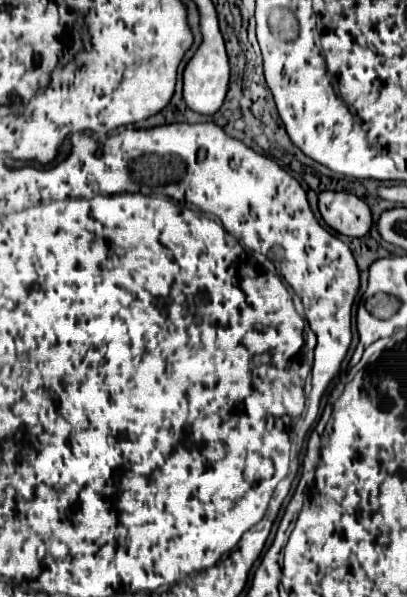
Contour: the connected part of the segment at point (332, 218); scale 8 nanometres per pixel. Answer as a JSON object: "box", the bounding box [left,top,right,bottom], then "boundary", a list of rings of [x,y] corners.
{"box":[318,192,372,236],"boundary":[[[322,192],[318,208],[328,226],[344,236],[368,236],[372,228],[372,212],[364,200],[348,192]]]}

